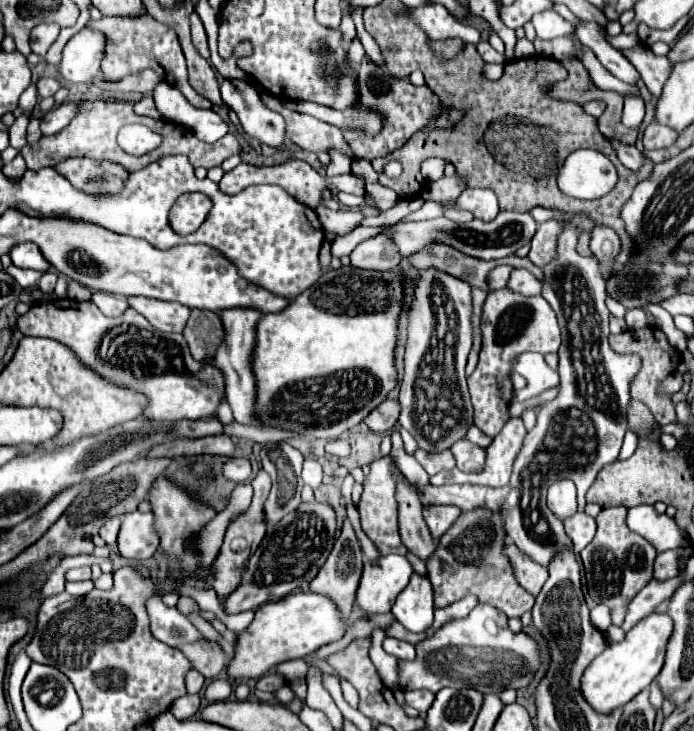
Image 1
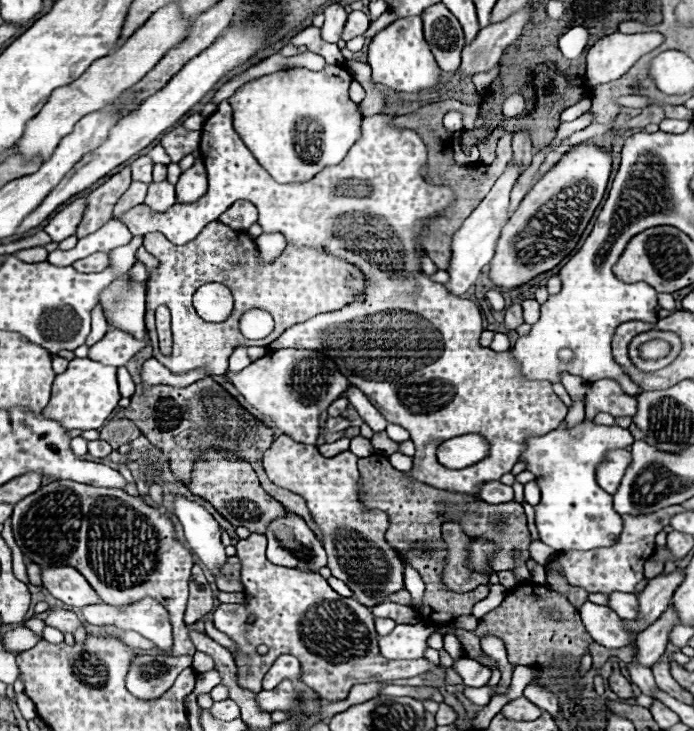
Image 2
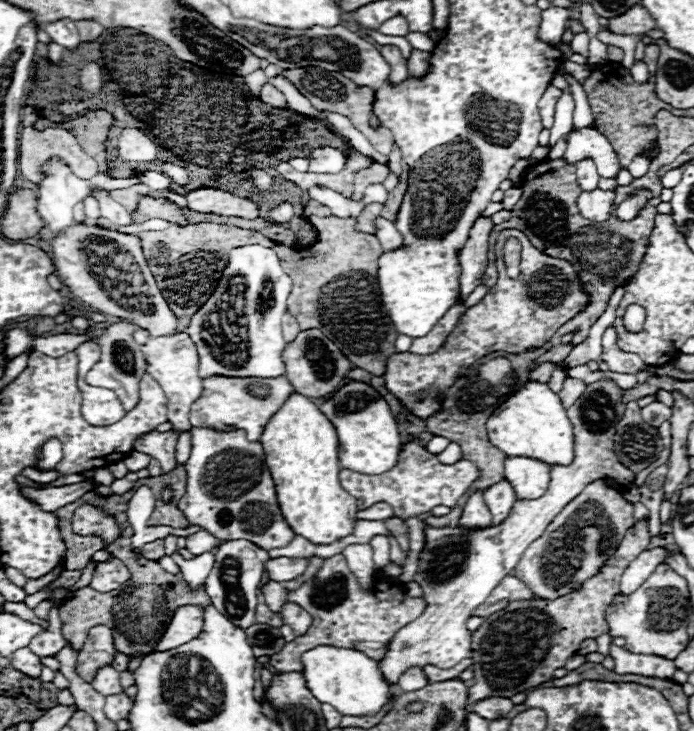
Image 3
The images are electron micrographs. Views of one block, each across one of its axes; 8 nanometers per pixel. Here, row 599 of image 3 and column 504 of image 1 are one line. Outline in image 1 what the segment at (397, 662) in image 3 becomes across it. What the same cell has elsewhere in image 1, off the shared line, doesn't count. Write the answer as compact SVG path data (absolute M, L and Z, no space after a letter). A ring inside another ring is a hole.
M512 418L504 424L500 434L492 440L492 444L486 448L486 468L478 474L464 474L458 468L438 472L436 476L430 478L432 484L482 484L490 488L500 488L508 486L512 466L518 458L518 450L522 450L526 438L526 428L522 418Z

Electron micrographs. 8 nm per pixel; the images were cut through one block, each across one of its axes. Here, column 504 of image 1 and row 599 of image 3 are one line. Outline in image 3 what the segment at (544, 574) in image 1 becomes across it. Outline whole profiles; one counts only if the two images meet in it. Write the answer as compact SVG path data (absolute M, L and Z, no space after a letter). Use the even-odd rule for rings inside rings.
M604 480L588 484L546 528L530 548L524 552L516 566L520 578L536 596L554 600L576 592L582 584L596 576L604 562L616 552L628 528L634 526L634 504L628 504L618 488L608 486Z

